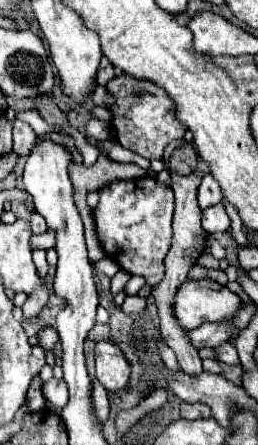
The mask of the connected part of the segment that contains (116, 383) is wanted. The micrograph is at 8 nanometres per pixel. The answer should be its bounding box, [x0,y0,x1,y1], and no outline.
[95,341,131,393]

